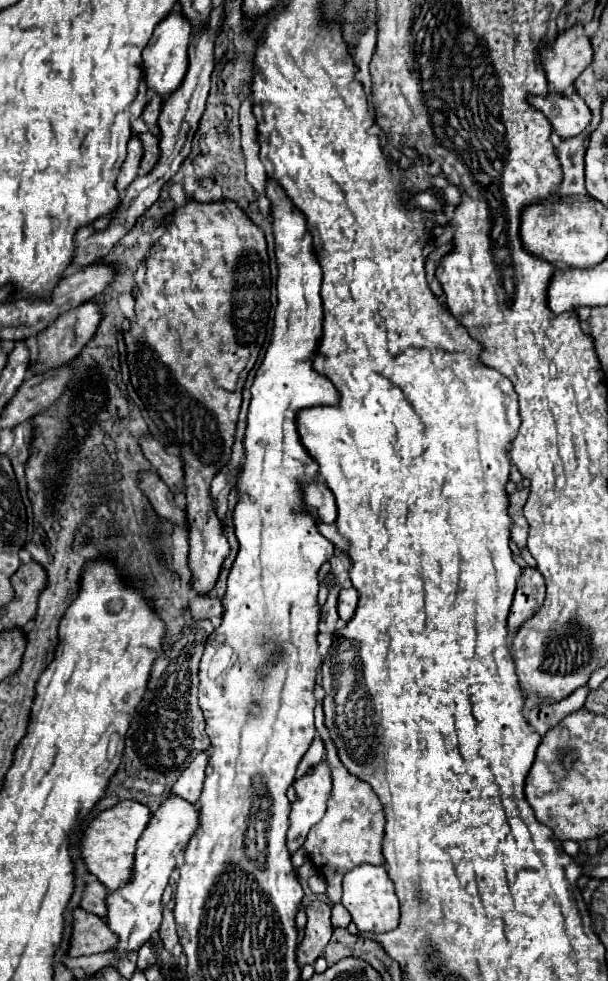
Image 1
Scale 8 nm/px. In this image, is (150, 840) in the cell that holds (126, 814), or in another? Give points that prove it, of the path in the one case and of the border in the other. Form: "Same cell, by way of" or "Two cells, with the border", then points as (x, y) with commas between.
Two cells, with the border (109, 891), (117, 890), (131, 877), (135, 847), (142, 832), (148, 826), (151, 813)

